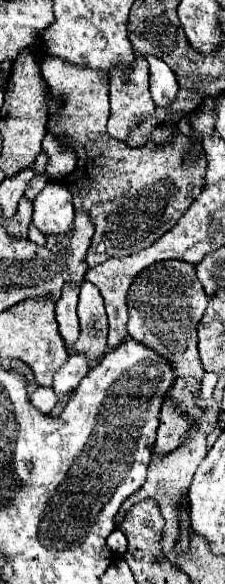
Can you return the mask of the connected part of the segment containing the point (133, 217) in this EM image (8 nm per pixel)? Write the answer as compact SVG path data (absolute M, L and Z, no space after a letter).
M44 57L42 77L48 83L52 95L60 99L60 107L52 113L48 127L62 141L62 147L78 155L78 163L74 171L66 175L66 179L60 179L58 183L68 187L74 199L74 207L80 211L86 211L94 223L94 235L88 247L88 265L94 267L110 257L126 257L136 251L142 251L144 247L150 247L158 237L162 237L166 231L170 231L170 227L174 227L178 217L182 217L184 211L190 207L190 203L198 197L204 185L206 161L200 161L194 165L182 163L182 157L186 149L190 147L190 141L186 139L184 133L180 133L176 123L160 125L160 129L168 131L172 137L164 145L156 145L154 141L150 141L144 147L134 149L134 147L128 147L124 141L116 141L114 137L106 135L106 123L108 123L108 113L110 113L108 81L98 71L62 63L62 59L58 57Z

